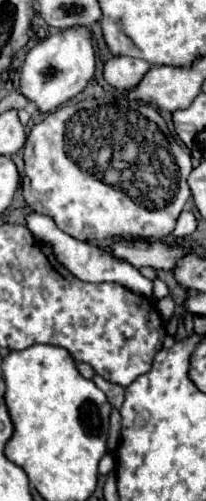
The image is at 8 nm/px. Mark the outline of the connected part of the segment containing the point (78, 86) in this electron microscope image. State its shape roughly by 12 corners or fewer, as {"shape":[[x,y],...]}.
{"shape":[[69,27],[39,41],[19,91],[49,113],[95,73],[93,33]]}

